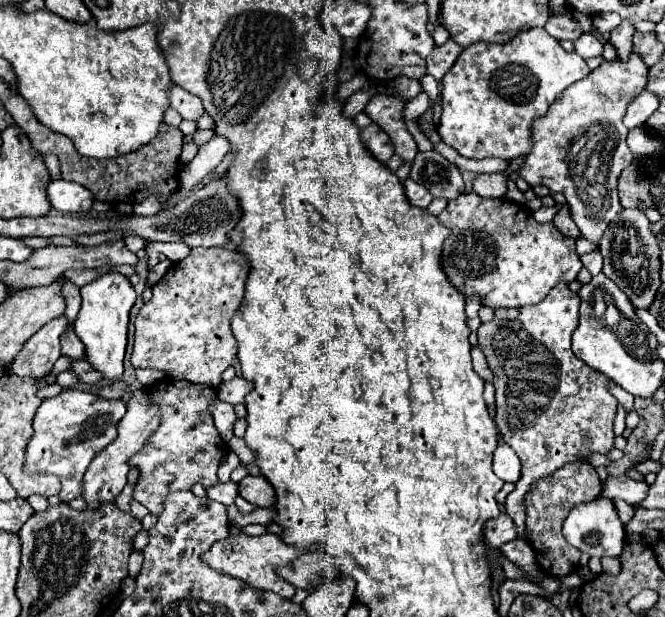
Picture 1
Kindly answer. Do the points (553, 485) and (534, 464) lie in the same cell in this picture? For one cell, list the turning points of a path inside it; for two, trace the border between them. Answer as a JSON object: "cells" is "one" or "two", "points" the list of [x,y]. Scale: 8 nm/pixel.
{"cells":"two","points":[[526,514],[527,506],[525,505],[525,499],[534,482],[537,482],[540,478],[555,474],[556,470],[568,465],[570,462],[585,461]]}

